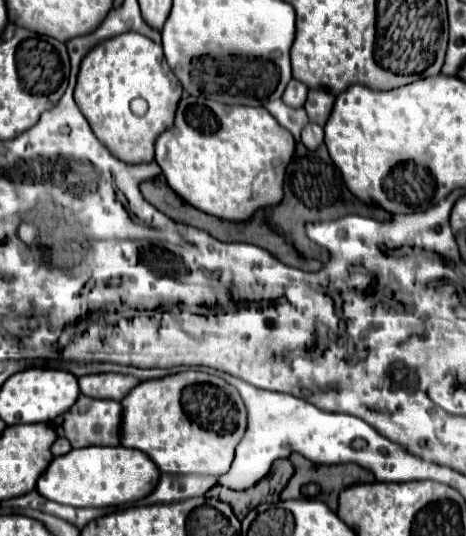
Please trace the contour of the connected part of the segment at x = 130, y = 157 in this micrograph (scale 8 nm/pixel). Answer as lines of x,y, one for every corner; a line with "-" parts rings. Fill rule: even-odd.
134,31
106,39
90,49
80,63
74,91
74,99
96,137
100,137
114,157
126,163
144,163
154,159
154,141
160,133
172,127
180,97
182,85
168,67
162,45
-
136,97
148,101
148,111
142,117
136,117
130,111
130,101

